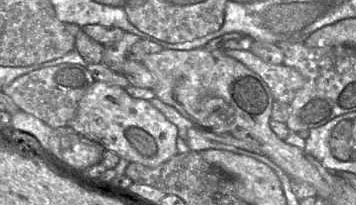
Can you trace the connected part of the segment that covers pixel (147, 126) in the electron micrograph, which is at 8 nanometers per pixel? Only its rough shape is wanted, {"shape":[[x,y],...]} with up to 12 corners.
{"shape":[[95,80],[69,125],[156,167],[178,128],[149,100]]}

